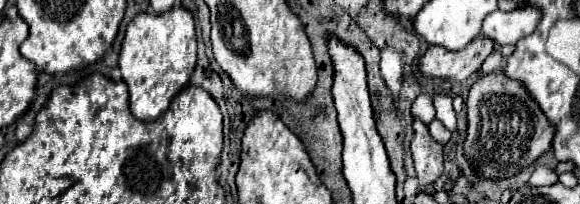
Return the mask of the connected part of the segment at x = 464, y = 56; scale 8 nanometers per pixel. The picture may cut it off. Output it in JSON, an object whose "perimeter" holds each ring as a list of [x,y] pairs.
{"perimeter":[[[475,37],[465,49],[447,51],[437,45],[431,45],[419,57],[419,71],[425,77],[441,77],[441,79],[455,79],[465,81],[471,73],[479,71],[485,57],[493,51],[493,41],[489,37]]]}

